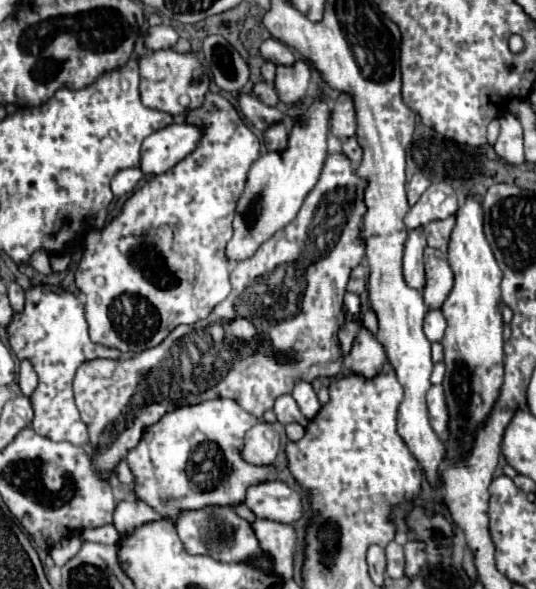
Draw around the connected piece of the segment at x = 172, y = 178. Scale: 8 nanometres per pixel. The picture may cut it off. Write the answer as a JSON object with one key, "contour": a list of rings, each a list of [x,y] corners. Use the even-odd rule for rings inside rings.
{"contour":[[[213,92],[205,96],[201,108],[187,110],[185,122],[197,122],[197,126],[205,122],[205,138],[197,142],[197,150],[165,174],[149,178],[125,200],[119,216],[103,228],[89,226],[85,238],[81,238],[83,258],[75,272],[75,282],[87,296],[85,314],[89,336],[93,342],[121,352],[139,354],[161,344],[175,326],[207,318],[209,312],[231,292],[225,246],[233,236],[231,222],[235,216],[235,204],[247,182],[247,172],[259,158],[259,140],[243,124],[235,106],[221,94]]]}

